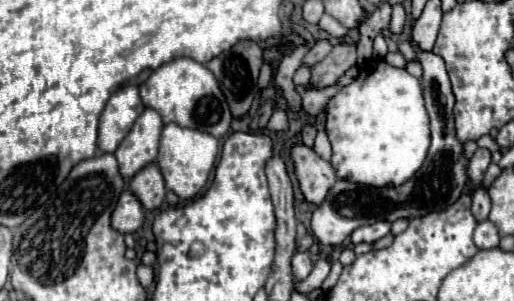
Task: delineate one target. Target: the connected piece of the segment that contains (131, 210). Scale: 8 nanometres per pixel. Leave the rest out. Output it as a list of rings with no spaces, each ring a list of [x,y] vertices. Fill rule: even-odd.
[[[122,192],[114,212],[112,212],[112,228],[122,234],[136,232],[144,222],[144,208],[132,192]]]

